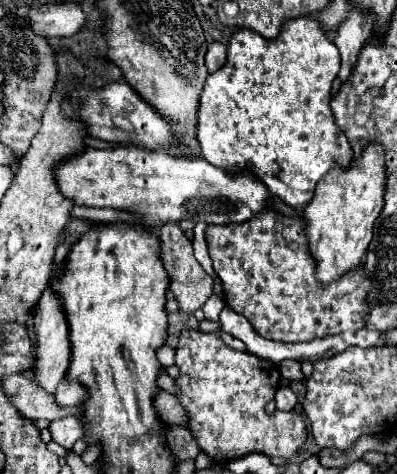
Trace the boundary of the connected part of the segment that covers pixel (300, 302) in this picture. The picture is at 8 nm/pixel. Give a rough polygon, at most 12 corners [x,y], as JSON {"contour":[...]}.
{"contour":[[306,222],[206,230],[224,302],[268,340],[366,326],[364,262],[316,280]]}

